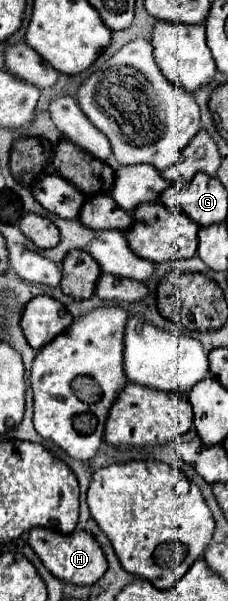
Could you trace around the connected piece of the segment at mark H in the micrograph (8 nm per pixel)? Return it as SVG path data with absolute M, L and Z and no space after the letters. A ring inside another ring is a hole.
M34 527L30 531L28 541L32 549L38 553L38 557L42 559L42 563L48 567L48 571L52 571L58 579L64 579L74 585L96 583L96 579L100 579L108 567L104 551L100 549L98 541L88 531L74 531L66 535L46 527Z

